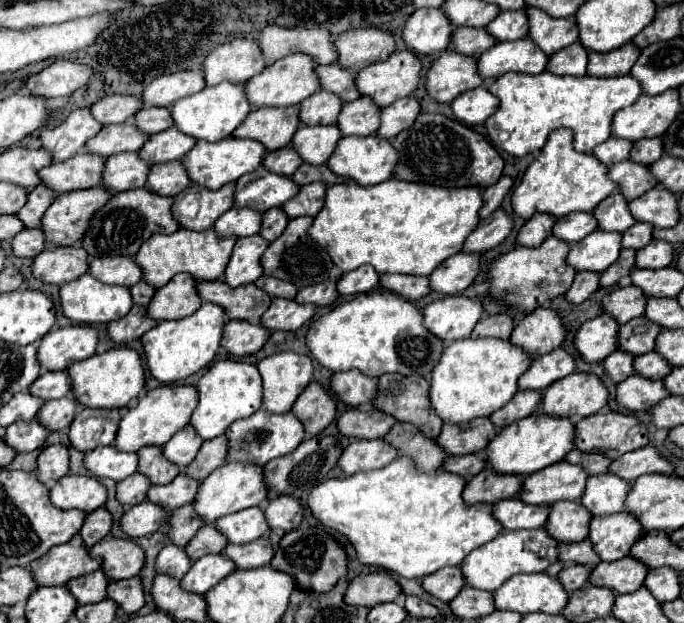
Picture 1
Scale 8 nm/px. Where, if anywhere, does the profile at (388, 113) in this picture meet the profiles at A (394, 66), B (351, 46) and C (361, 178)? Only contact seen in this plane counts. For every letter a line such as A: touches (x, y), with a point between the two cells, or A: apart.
A: touches (395, 100)
B: apart
C: touches (382, 137)

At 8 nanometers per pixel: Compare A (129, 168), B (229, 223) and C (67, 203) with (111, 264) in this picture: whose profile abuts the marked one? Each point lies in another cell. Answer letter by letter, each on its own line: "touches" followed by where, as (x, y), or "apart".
A: apart
B: apart
C: apart

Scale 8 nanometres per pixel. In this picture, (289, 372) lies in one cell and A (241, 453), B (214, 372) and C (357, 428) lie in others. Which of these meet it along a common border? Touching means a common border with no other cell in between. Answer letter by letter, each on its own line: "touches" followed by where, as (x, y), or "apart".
A: touches (274, 413)
B: touches (261, 385)
C: apart

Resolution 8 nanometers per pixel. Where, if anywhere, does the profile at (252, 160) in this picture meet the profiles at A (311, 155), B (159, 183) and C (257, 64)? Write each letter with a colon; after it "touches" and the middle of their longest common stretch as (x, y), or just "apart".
A: apart
B: touches (185, 171)
C: apart

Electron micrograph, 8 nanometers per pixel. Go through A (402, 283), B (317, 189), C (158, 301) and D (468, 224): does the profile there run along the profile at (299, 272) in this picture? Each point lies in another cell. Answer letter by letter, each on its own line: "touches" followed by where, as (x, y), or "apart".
A: apart
B: touches (301, 216)
C: apart
D: touches (319, 244)

